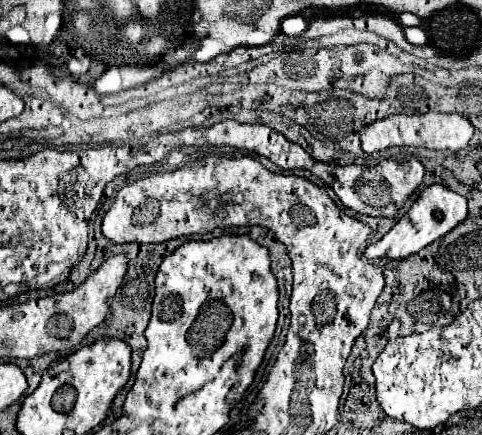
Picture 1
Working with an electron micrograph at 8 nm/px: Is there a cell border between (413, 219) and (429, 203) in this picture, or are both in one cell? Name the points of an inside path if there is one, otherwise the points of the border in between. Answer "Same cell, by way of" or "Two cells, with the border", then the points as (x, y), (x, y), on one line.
Same cell, by way of (419, 209)

